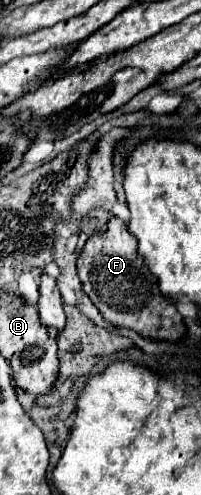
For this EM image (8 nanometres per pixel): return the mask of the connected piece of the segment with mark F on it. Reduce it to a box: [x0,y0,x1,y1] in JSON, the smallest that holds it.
[77,217,185,341]

